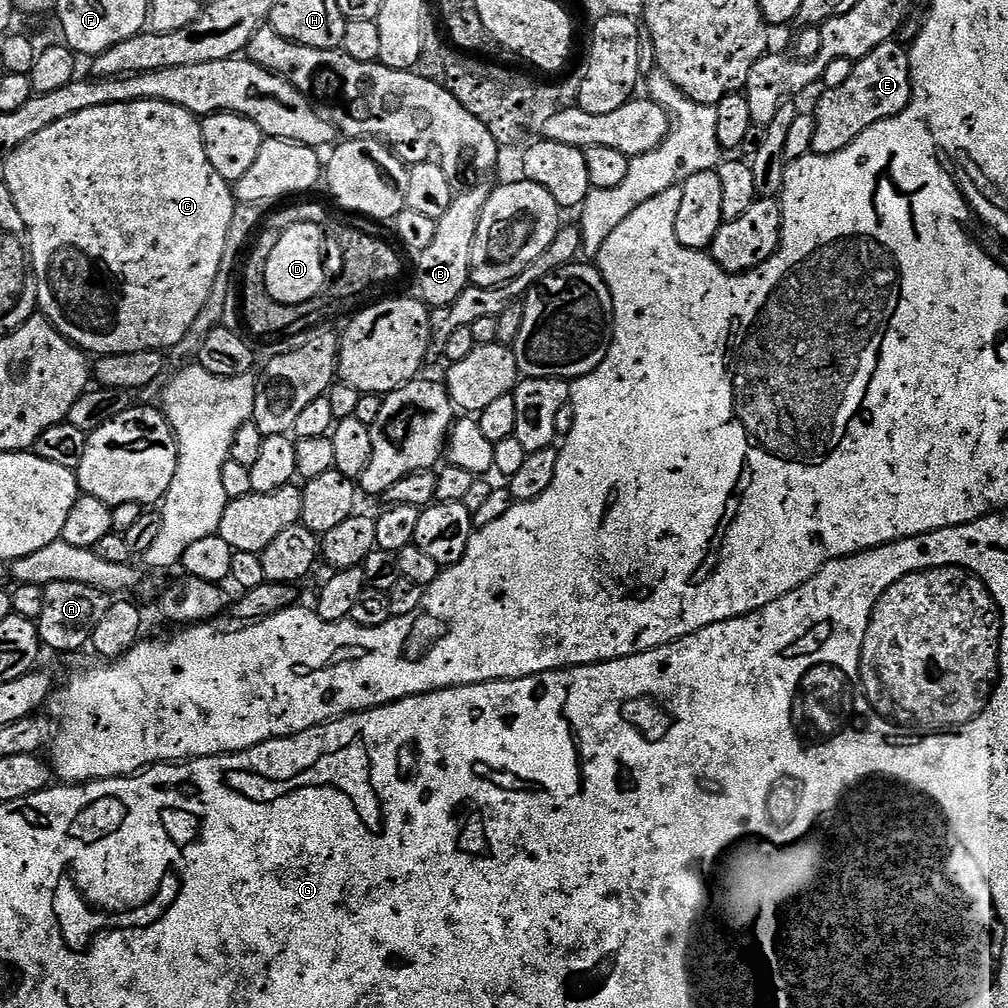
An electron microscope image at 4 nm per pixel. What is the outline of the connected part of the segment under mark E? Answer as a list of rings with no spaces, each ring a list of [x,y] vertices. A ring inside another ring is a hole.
[[[893,38],[882,42],[882,46],[878,46],[870,54],[866,54],[862,59],[853,63],[850,78],[846,78],[846,82],[842,82],[842,86],[824,88],[821,91],[820,101],[817,102],[816,109],[814,109],[816,121],[814,122],[812,152],[815,155],[838,154],[838,150],[850,146],[850,142],[854,142],[854,138],[858,138],[858,134],[862,134],[862,130],[874,126],[874,122],[882,122],[887,116],[893,116],[906,110],[906,106],[912,101],[909,49],[905,45],[903,48],[898,41],[899,39]]]

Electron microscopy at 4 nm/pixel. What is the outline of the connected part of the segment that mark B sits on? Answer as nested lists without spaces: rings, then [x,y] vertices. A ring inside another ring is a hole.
[[[488,182],[473,183],[453,195],[446,214],[442,214],[442,218],[436,221],[431,245],[415,257],[417,288],[415,291],[429,309],[450,306],[450,302],[454,302],[454,298],[458,298],[462,290],[470,287],[474,234],[478,234],[480,215],[493,189],[491,183],[484,183]]]

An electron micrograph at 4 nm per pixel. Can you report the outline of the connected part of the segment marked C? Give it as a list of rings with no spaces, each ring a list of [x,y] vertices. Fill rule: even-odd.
[[[139,100],[138,102],[130,102],[129,104],[98,106],[94,110],[82,110],[82,114],[70,114],[70,118],[62,118],[62,122],[54,122],[54,126],[46,126],[46,130],[38,130],[38,134],[34,134],[34,138],[22,142],[22,146],[15,148],[9,154],[8,159],[3,161],[2,168],[4,168],[4,176],[2,176],[2,182],[7,186],[14,206],[18,206],[18,214],[22,214],[32,272],[36,275],[36,302],[39,311],[71,344],[76,344],[89,354],[95,354],[97,352],[95,355],[103,358],[113,356],[114,354],[141,352],[142,350],[169,350],[182,340],[188,329],[190,329],[190,326],[194,324],[194,320],[198,316],[199,311],[206,306],[207,299],[210,298],[211,287],[214,286],[214,280],[218,276],[219,267],[223,260],[223,251],[226,248],[230,220],[234,216],[238,201],[234,195],[233,185],[229,181],[224,180],[222,174],[218,174],[218,170],[214,170],[214,166],[210,166],[210,158],[206,158],[206,146],[204,145],[200,126],[201,121],[193,116],[192,113],[182,110],[173,104],[167,104],[166,102]]]

